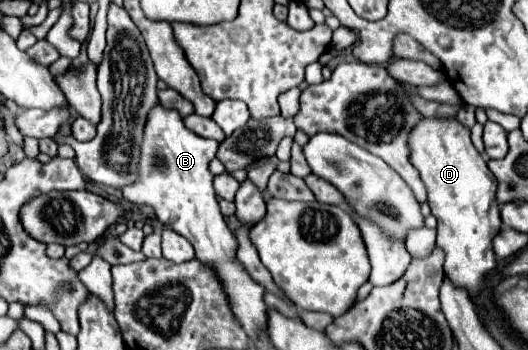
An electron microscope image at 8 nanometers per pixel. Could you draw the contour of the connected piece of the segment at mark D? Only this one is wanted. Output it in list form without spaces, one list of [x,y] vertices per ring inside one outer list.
[[[423,117],[421,121],[417,121],[413,133],[409,135],[409,155],[427,189],[431,213],[437,217],[437,247],[445,251],[445,275],[453,279],[455,285],[465,287],[471,297],[477,297],[481,291],[481,281],[489,271],[497,267],[497,257],[491,247],[491,239],[495,237],[497,229],[501,229],[499,203],[495,201],[497,181],[489,171],[485,159],[473,147],[469,129],[455,121],[455,117]]]

